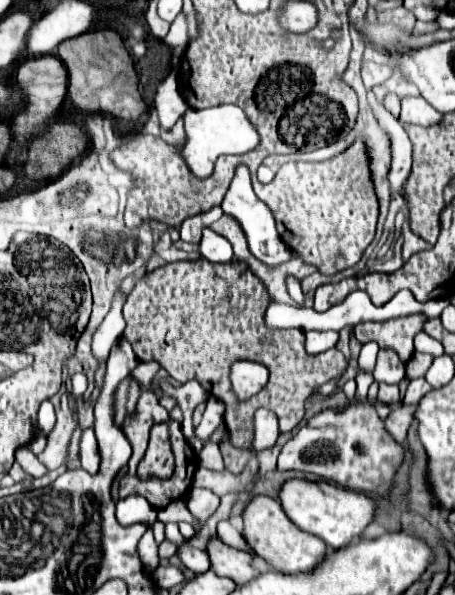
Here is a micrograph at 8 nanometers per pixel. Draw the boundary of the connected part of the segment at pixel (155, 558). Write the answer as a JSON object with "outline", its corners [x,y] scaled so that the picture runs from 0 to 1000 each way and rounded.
{"outline":[[[325,891],[312,908],[303,911],[303,934],[316,951],[330,958],[343,958],[352,951],[352,934],[347,934],[347,911],[334,901],[334,891]]]}

